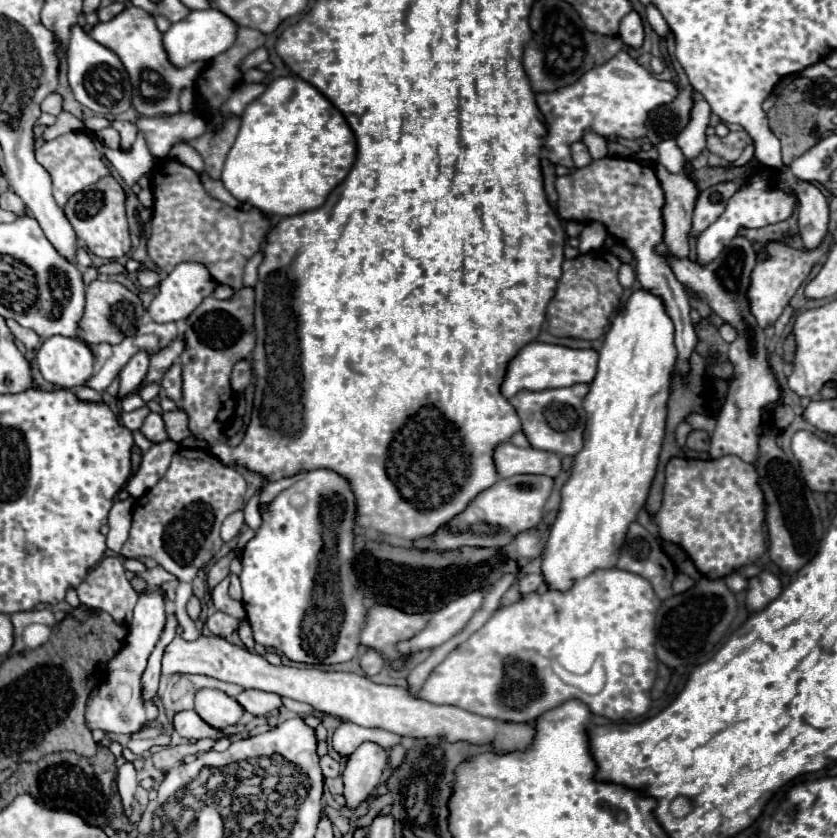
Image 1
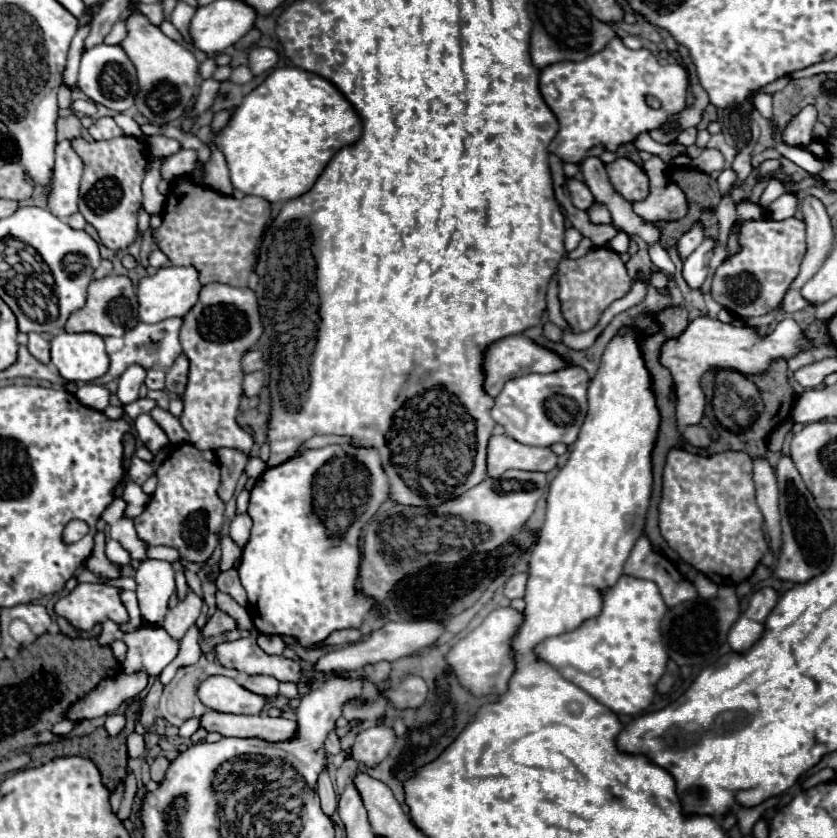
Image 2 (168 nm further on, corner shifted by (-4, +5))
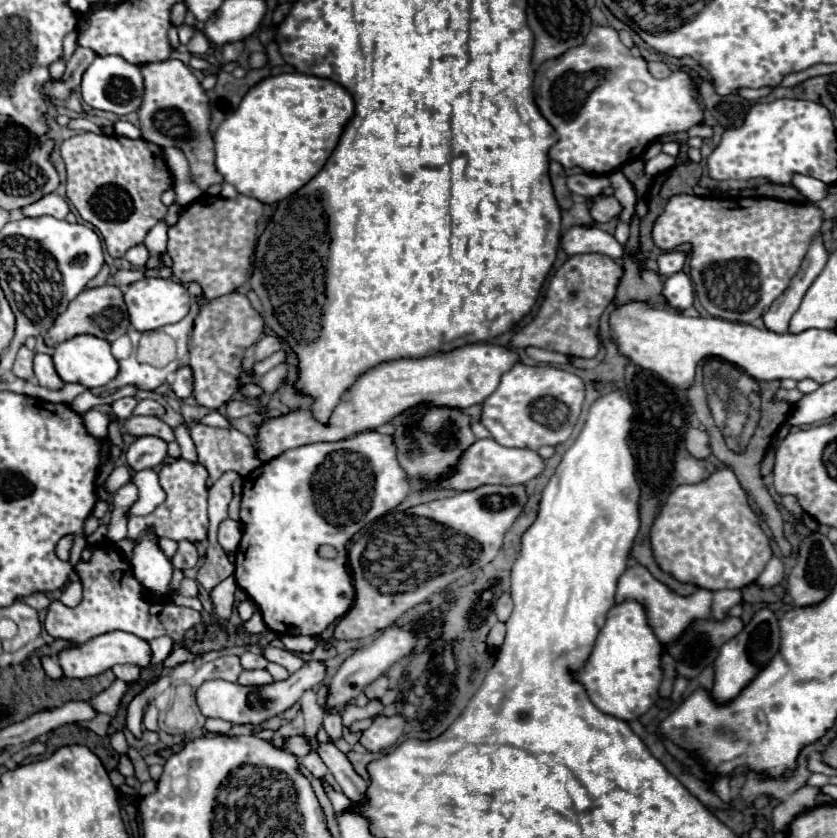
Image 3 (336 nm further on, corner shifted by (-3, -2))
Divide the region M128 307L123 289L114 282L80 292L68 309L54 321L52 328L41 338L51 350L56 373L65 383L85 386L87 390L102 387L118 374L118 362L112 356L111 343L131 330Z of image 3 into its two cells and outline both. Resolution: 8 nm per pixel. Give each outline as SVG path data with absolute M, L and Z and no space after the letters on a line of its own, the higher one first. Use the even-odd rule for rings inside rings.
M110 281L99 287L87 287L83 292L80 292L70 302L68 309L56 318L52 328L41 338L41 342L46 342L50 346L49 349L52 349L57 344L66 342L66 340L70 340L74 336L88 334L112 343L123 337L131 328L123 289L120 289L114 282Z
M88 334L74 336L66 342L57 344L51 350L51 358L56 369L56 373L65 383L75 383L85 386L87 390L102 387L111 382L118 374L118 362L112 356L111 343L102 338Z

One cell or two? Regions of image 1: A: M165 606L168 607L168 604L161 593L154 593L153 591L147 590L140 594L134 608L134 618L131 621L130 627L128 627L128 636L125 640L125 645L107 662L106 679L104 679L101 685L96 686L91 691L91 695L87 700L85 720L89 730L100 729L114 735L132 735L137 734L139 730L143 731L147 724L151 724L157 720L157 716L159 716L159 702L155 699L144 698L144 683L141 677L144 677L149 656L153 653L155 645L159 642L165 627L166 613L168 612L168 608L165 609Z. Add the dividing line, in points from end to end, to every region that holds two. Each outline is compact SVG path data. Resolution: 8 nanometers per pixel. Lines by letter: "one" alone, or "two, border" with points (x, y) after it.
A: one

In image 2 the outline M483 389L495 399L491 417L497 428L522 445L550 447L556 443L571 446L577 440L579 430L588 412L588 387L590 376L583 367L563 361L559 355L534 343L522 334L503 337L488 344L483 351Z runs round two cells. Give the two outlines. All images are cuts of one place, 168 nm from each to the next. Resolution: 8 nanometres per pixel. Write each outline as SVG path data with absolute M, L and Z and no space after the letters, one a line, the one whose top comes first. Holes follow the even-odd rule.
M522 334L503 337L488 344L483 351L482 371L484 373L483 389L490 397L497 397L502 391L505 382L514 377L522 377L529 373L552 373L553 370L562 369L569 363L563 361L559 355L548 351L547 348L534 343L533 340Z
M569 364L552 373L529 373L514 377L505 386L491 409L497 428L522 445L550 447L556 443L571 446L588 412L590 376L583 367Z

